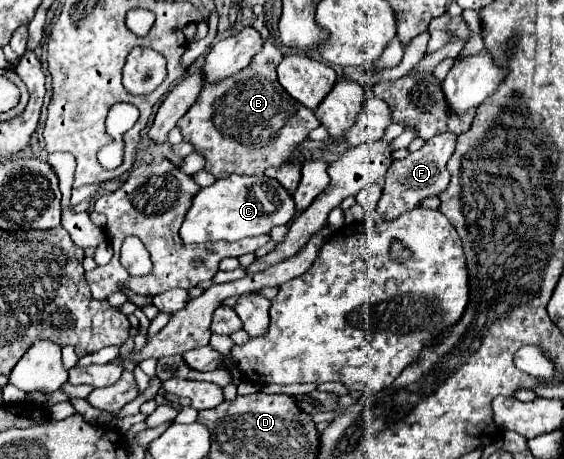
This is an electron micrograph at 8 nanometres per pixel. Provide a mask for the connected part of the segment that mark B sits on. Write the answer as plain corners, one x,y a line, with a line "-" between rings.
264,43
262,51
252,59
252,63
218,83
208,83
198,101
192,105
192,109
178,121
178,129
182,131
184,141
194,145
194,151
200,153
206,161
204,169
212,173
216,179
224,179
232,173
236,175
264,175
268,167
278,167
294,157
296,147
308,139
308,133
320,125
314,111
300,105
296,99
292,99
282,85
276,79
276,65
280,63
282,55
276,51
272,43

